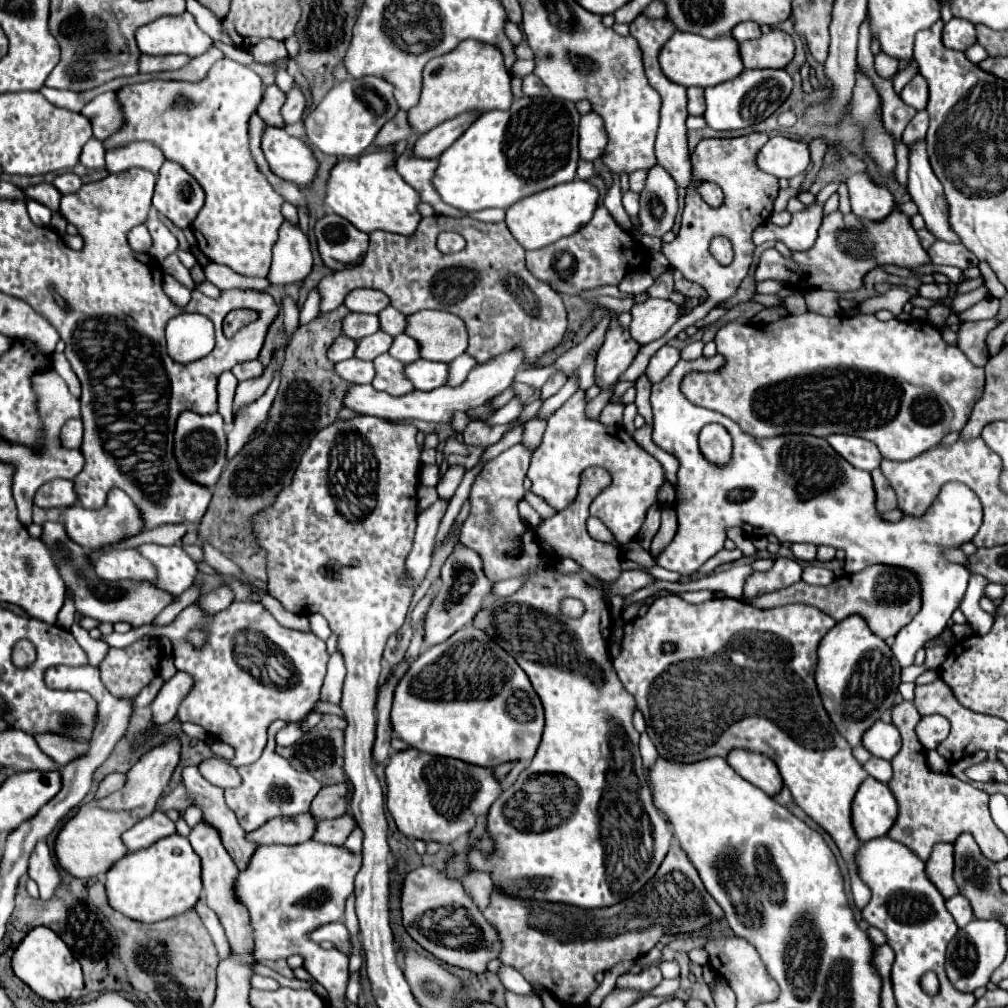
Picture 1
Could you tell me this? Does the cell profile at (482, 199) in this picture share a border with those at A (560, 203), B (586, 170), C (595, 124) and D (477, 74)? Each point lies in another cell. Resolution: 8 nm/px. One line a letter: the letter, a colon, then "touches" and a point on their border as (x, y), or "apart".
A: touches (540, 191)
B: touches (576, 168)
C: touches (578, 137)
D: touches (498, 108)

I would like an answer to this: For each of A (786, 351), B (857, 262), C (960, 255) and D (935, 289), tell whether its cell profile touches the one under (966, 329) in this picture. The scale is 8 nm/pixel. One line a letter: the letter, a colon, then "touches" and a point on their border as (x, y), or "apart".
A: touches (967, 357)
B: apart
C: apart
D: apart

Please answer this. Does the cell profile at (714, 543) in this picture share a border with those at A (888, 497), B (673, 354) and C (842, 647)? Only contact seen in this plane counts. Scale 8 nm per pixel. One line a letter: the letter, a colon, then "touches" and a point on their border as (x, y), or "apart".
A: touches (875, 493)
B: touches (668, 372)
C: touches (895, 656)

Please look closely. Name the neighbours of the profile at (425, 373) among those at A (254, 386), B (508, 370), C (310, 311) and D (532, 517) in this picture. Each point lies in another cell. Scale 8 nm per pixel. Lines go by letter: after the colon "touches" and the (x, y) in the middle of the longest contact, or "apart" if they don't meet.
A: apart
B: touches (430, 390)
C: apart
D: apart

